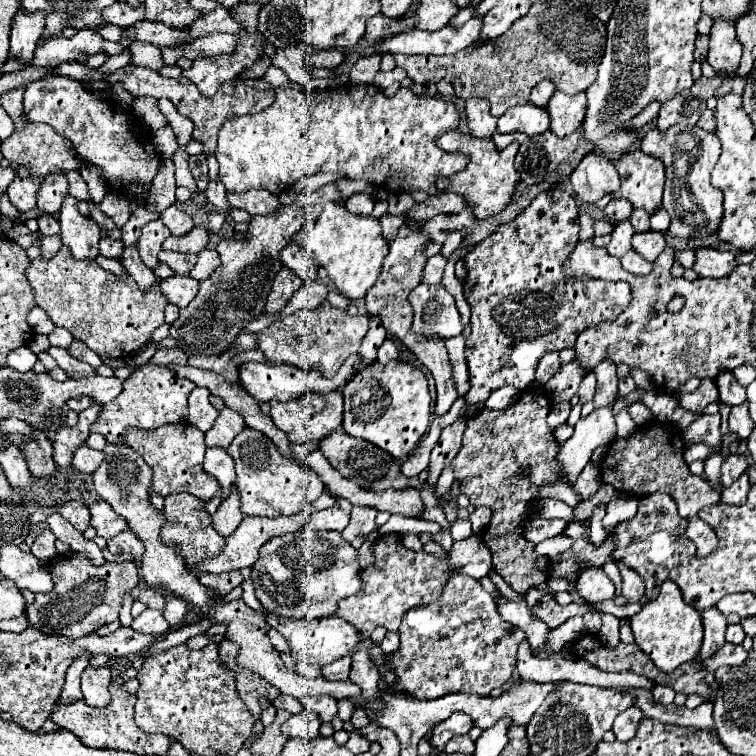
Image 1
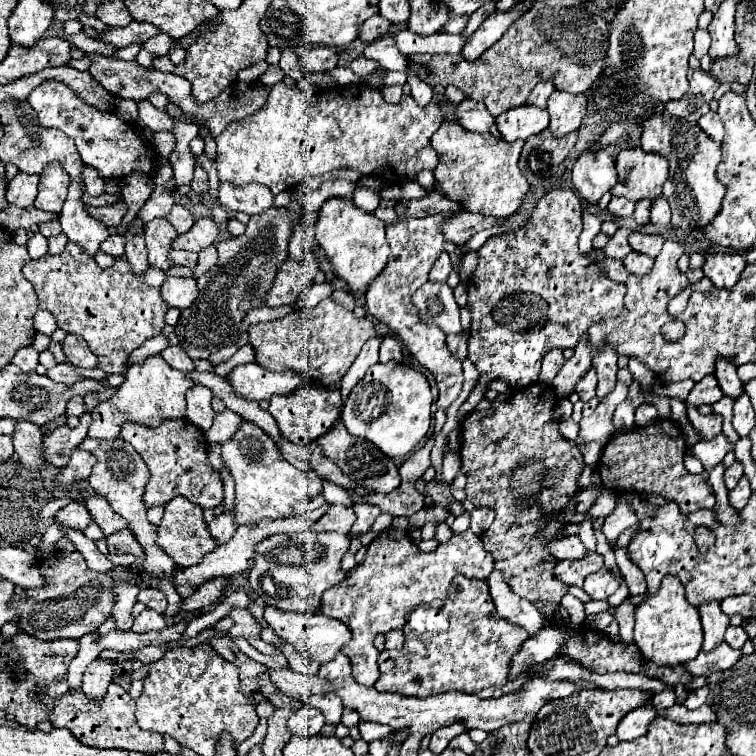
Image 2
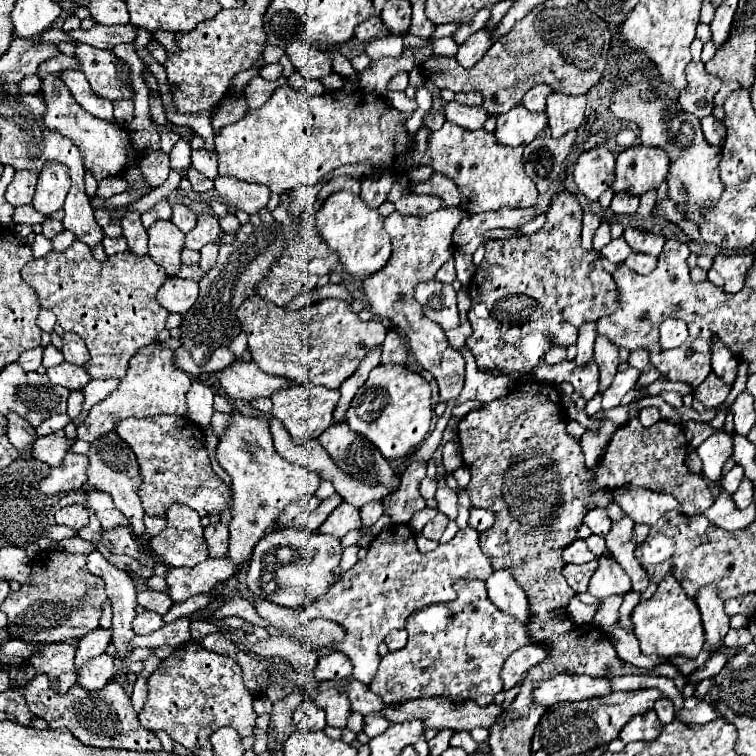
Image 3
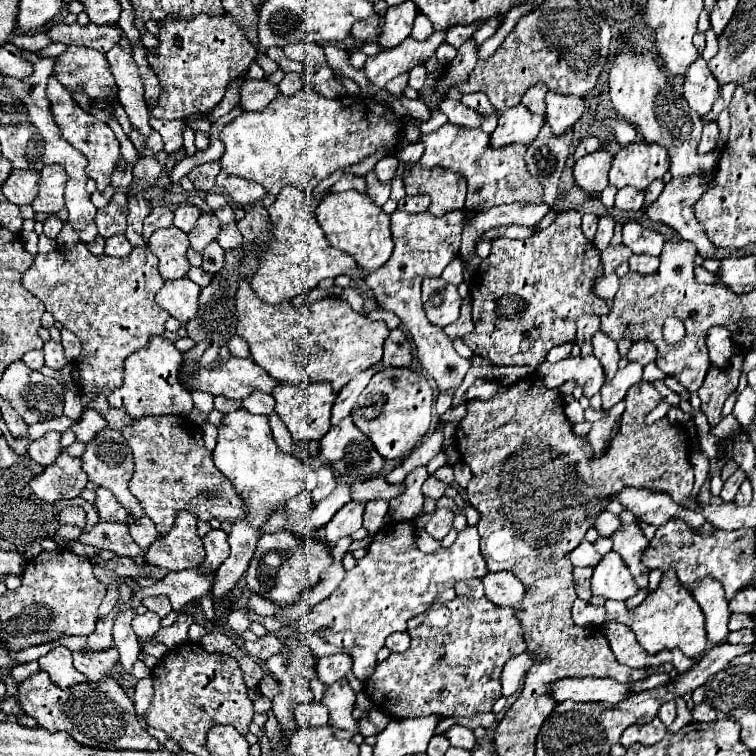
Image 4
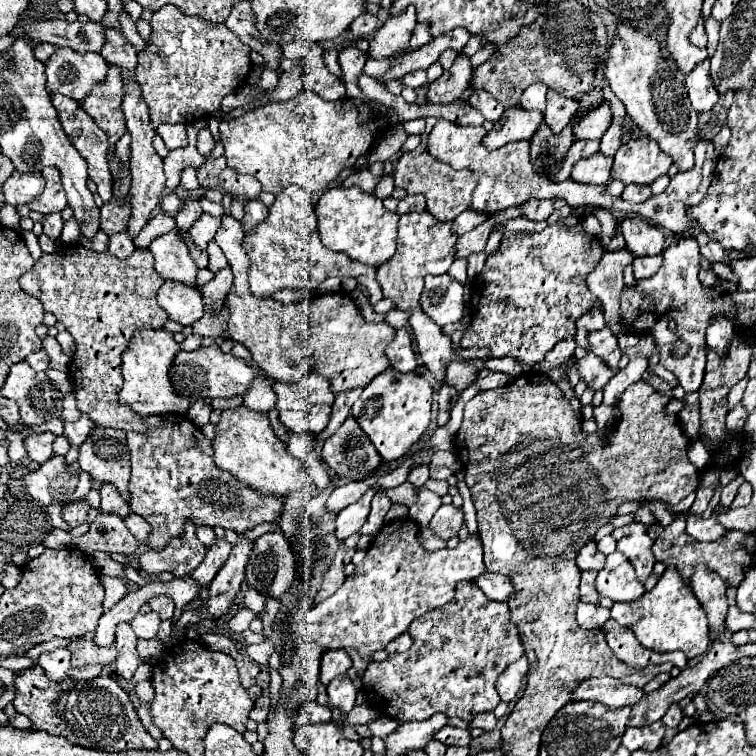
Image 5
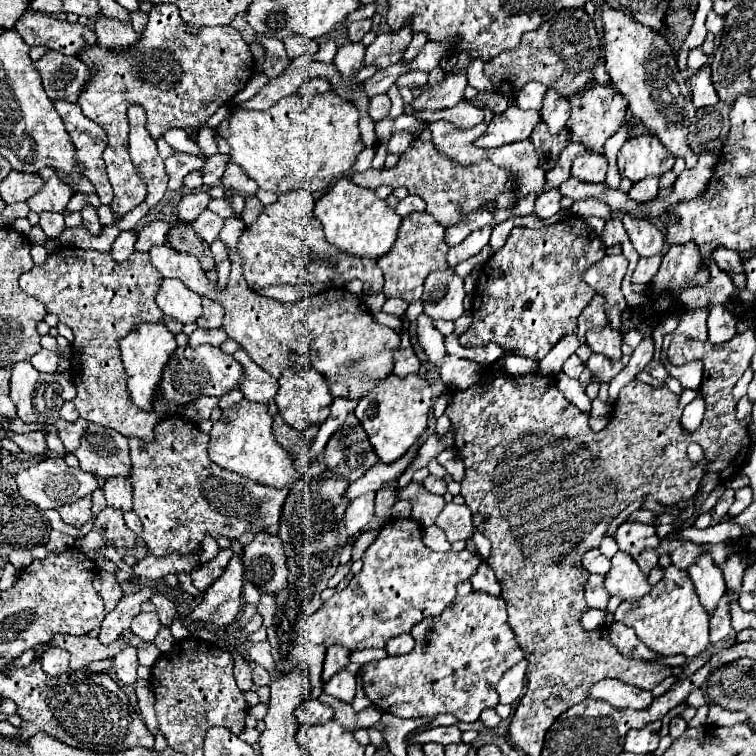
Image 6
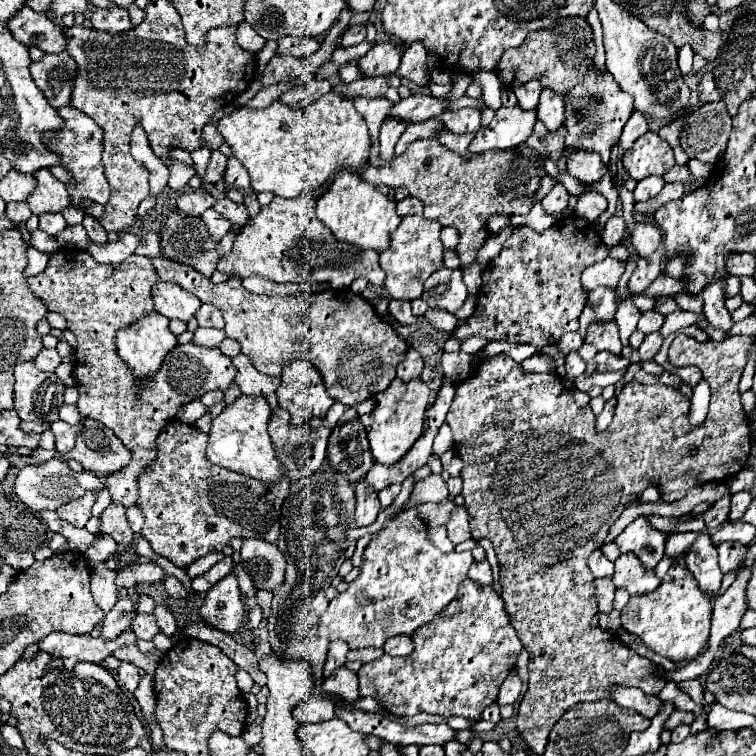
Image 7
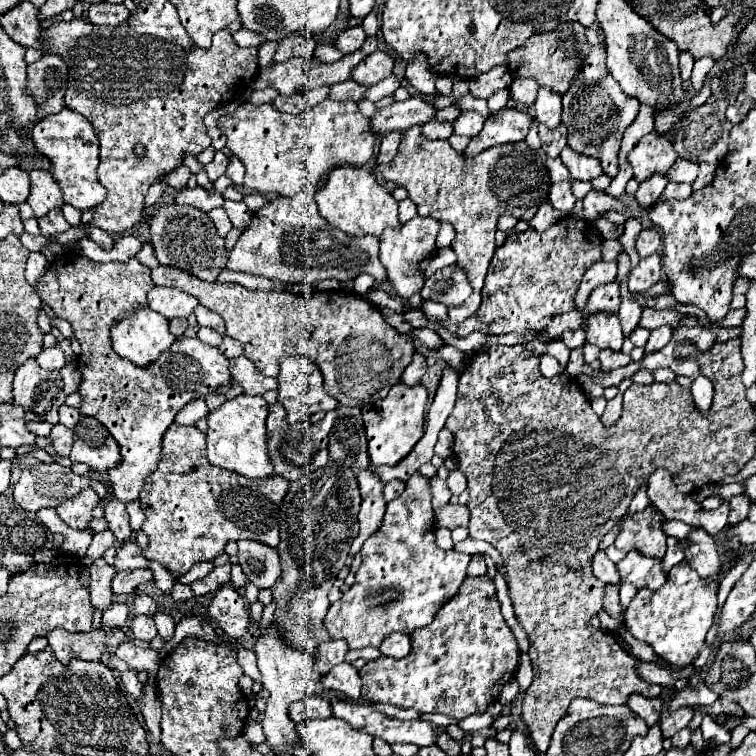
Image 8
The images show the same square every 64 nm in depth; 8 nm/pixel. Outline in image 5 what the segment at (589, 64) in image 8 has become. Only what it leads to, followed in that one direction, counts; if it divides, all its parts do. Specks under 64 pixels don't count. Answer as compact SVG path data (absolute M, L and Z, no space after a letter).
M602 102L600 106L592 108L582 120L572 120L572 122L574 122L574 134L576 134L576 138L600 140L602 134L606 132L606 128L612 122L612 112L610 112L608 104Z

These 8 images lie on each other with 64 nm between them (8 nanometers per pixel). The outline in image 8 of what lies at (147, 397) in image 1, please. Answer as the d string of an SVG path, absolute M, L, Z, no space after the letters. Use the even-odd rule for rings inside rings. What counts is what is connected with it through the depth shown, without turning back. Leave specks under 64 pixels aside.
M148 306L138 308L136 314L112 326L110 332L114 352L140 368L156 362L156 358L176 340L168 330L168 320ZM54 424L52 432L50 432L52 440L54 440L54 450L58 456L68 456L70 454L70 448L72 448L72 440L74 440L74 430L72 428L66 428L64 424Z

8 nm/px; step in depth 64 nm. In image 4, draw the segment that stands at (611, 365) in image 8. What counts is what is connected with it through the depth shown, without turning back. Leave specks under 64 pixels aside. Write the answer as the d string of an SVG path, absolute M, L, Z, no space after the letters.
M594 356L586 358L564 358L560 362L544 362L538 366L536 374L540 376L542 382L550 388L558 388L568 380L574 380L576 386L584 390L586 398L592 398L594 394L600 392L600 386L604 384L604 372Z

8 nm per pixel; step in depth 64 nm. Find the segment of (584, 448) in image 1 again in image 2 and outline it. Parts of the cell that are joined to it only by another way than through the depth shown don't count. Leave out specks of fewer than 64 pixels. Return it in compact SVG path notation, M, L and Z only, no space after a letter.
M616 384L616 388L608 394L608 398L604 398L596 406L592 416L582 417L580 432L578 432L578 438L576 438L578 450L582 450L584 446L592 444L592 442L608 442L616 434L612 416L614 416L616 406L626 400L626 394L628 394L628 386Z

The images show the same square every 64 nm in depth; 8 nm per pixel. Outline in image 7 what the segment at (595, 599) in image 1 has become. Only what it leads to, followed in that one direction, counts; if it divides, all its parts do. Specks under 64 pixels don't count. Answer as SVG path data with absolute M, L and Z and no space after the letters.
M620 554L614 562L616 570L612 574L612 582L614 586L620 590L624 588L630 596L636 594L648 594L652 592L660 580L656 578L656 574L652 570L646 570L642 566L642 562L634 556L634 554Z

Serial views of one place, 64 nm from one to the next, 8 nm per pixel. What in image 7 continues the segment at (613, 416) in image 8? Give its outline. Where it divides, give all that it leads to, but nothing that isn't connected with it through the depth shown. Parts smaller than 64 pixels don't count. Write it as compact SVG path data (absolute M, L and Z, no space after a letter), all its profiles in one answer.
M612 398L612 400L608 400L606 402L606 406L604 406L604 410L596 416L596 430L598 432L602 432L610 422L612 422L612 416L614 416L614 406L616 406L616 398Z

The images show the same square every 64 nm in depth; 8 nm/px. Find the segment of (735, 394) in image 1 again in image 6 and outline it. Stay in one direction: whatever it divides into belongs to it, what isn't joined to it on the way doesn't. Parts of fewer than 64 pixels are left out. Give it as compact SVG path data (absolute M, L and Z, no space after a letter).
M710 306L708 314L708 342L724 344L736 336L736 316L724 306Z

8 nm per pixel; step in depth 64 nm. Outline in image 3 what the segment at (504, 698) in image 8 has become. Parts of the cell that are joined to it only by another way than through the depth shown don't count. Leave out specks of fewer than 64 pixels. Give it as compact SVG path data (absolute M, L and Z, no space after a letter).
M528 642L524 648L516 650L502 668L502 678L504 678L504 690L516 686L524 674L536 666L538 662L542 662L548 656L548 650L544 650L542 646L536 646L536 642Z

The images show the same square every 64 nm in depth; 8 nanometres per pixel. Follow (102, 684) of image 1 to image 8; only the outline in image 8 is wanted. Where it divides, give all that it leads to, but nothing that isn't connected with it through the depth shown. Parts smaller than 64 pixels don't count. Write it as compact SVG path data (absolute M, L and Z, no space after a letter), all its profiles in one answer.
M56 628L46 638L54 656L62 664L68 664L68 660L72 658L100 662L104 652L110 652L120 642L124 642L124 632L114 630L108 634L104 630L90 630L86 634L72 634L62 628Z

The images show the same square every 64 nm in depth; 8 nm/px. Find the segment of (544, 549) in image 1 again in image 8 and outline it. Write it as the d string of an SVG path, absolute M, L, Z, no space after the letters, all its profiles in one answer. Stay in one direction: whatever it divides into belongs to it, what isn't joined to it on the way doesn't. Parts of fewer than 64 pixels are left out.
M598 550L594 554L594 558L592 558L592 570L594 570L594 576L598 580L602 580L604 584L618 584L620 582L620 574L618 574L614 562L608 560L604 550Z

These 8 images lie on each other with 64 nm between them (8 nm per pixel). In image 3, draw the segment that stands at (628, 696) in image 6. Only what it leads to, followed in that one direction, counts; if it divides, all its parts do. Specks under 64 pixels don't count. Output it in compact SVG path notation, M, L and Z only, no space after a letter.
M560 674L536 686L534 702L536 706L552 706L556 702L566 702L566 700L574 702L574 700L586 700L604 694L610 694L610 684L604 678Z

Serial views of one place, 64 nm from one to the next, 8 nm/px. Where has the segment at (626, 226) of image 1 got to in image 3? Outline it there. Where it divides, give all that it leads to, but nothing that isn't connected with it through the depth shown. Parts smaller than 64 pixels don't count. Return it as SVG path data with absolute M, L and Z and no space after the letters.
M624 236L612 240L608 246L604 246L604 248L600 250L600 254L602 254L604 258L608 258L610 262L624 262L630 252L632 252L632 248L624 242Z

